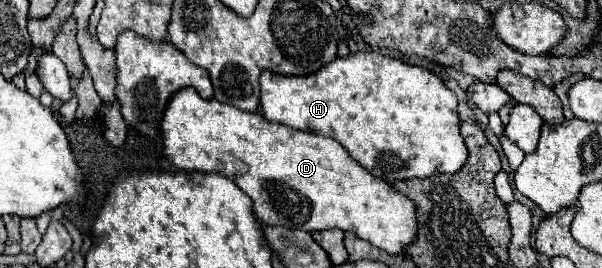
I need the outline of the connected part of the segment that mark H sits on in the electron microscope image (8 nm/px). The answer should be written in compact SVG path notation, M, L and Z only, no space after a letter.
M357 52L347 58L337 56L331 64L309 76L283 76L263 70L259 84L259 110L265 120L335 138L347 148L355 162L385 182L427 178L437 172L453 174L461 170L467 160L467 148L459 134L457 96L443 84L439 76L421 66L411 66L379 52Z

